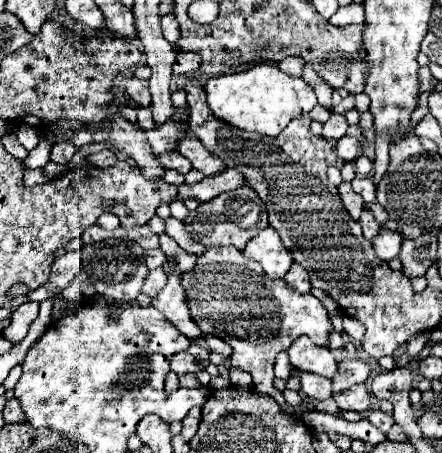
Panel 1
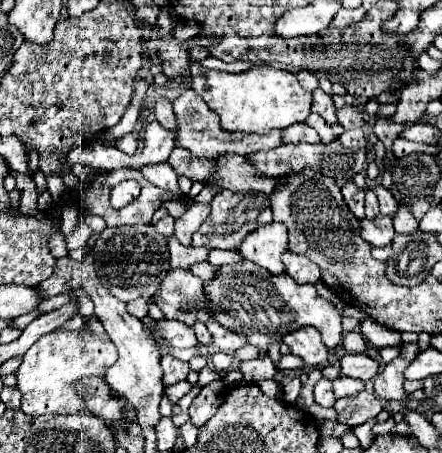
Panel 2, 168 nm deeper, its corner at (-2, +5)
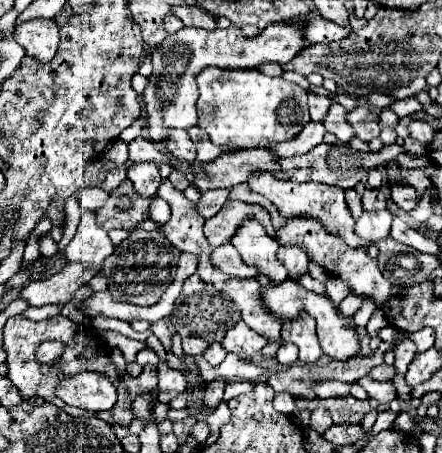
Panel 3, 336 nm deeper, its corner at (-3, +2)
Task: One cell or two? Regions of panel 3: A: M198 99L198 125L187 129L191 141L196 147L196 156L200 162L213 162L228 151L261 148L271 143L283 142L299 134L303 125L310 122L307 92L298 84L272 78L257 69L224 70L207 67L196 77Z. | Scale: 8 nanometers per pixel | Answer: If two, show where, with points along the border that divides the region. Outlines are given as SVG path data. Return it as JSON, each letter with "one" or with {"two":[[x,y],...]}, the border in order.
{"A":{"two":[[197,125],[214,143],[227,151]]}}

